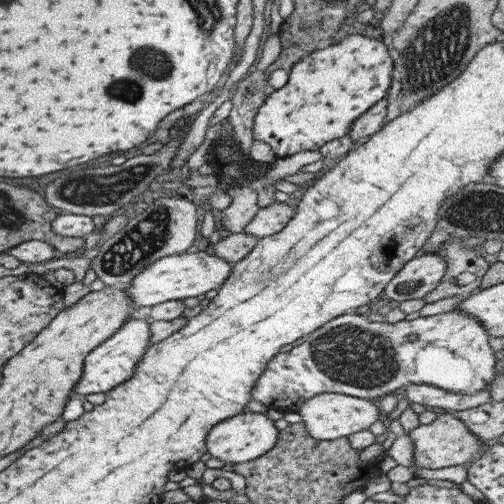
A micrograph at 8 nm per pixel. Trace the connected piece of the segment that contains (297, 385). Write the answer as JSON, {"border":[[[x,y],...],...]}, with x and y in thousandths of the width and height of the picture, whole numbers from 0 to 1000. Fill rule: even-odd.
{"border":[[[903,615],[784,641],[734,639],[724,625],[687,621],[649,637],[571,698],[544,702],[530,716],[528,732],[510,750],[506,766],[498,768],[496,790],[538,810],[589,815],[605,794],[641,778],[738,792],[774,780],[790,782],[815,762],[861,762],[903,782],[942,782],[978,758],[984,738],[984,704],[966,681],[966,667],[950,637]]]}

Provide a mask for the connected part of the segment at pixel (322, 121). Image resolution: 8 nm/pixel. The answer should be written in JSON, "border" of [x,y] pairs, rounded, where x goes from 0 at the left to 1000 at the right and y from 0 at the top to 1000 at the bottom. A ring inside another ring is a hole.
{"border":[[[687,71],[653,95],[629,99],[589,123],[565,171],[526,192],[500,234],[500,272],[534,286],[548,312],[629,300],[645,282],[681,270],[692,246],[756,198],[772,175],[776,115],[742,73]]]}

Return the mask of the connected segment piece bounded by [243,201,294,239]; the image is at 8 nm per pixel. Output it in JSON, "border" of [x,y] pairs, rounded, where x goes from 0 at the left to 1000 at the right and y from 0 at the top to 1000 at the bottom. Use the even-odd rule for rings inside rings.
{"border":[[[560,401],[516,413],[502,433],[484,448],[482,462],[510,472],[522,472],[556,460],[581,429],[583,409]]]}

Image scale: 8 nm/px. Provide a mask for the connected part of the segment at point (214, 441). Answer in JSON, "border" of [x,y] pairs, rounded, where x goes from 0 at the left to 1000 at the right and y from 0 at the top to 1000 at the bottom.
{"border":[[[478,815],[417,849],[407,867],[407,889],[419,909],[431,909],[438,917],[470,927],[530,897],[546,881],[550,867],[552,853],[538,829],[524,819],[480,819]]]}

